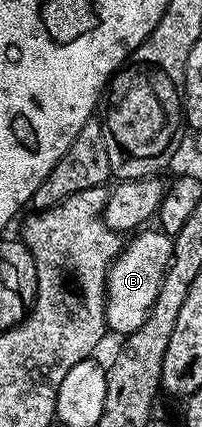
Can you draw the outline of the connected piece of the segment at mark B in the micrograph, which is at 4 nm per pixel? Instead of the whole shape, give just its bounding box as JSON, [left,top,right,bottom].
[105,230,173,338]

